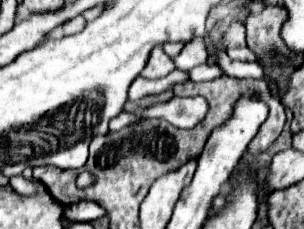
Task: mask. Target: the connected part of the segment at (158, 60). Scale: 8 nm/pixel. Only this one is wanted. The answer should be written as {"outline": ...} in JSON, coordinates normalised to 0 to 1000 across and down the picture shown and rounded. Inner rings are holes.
{"outline":[[[513,201],[507,218],[500,218],[500,236],[493,236],[493,262],[487,262],[487,279],[480,279],[480,297],[467,306],[467,323],[461,332],[474,332],[474,341],[533,341],[533,332],[546,332],[546,323],[559,323],[572,306],[572,271],[566,271],[566,253],[553,253],[546,236],[539,236],[539,218],[533,218],[533,201]]]}

